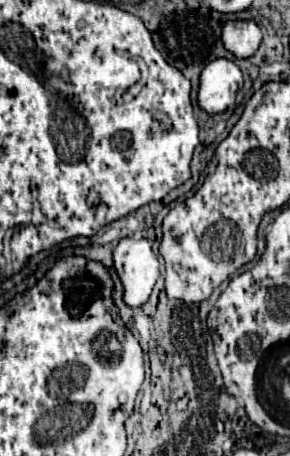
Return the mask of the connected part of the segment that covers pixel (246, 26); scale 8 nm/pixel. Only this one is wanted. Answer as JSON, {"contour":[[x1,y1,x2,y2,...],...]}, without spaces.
{"contour":[[226,21,222,27,222,43,236,57,250,57,262,41,260,27,250,21]]}

